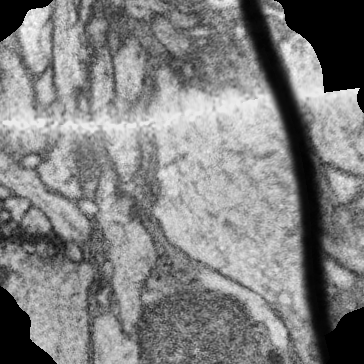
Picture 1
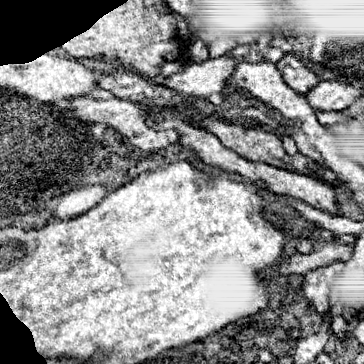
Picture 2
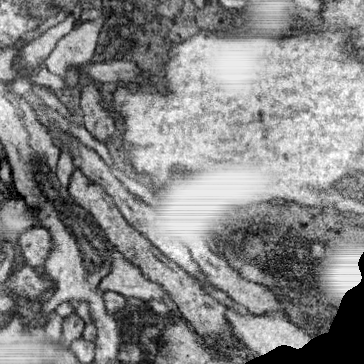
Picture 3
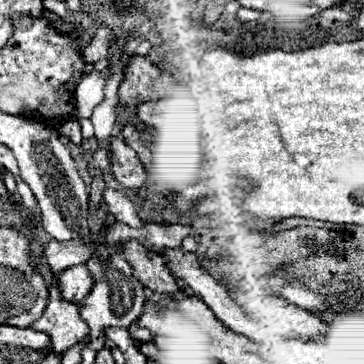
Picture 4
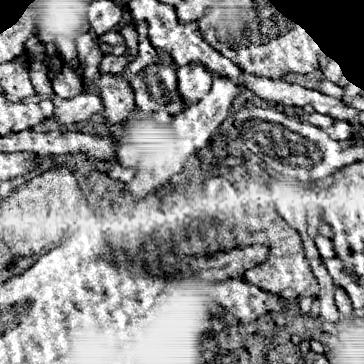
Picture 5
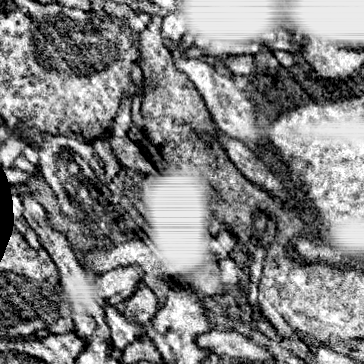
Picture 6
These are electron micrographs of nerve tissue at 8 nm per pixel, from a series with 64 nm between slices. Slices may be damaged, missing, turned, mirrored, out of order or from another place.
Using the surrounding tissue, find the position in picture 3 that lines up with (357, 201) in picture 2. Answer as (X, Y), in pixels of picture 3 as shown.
(18, 107)

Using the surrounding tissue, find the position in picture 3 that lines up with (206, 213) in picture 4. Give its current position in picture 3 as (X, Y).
(175, 177)

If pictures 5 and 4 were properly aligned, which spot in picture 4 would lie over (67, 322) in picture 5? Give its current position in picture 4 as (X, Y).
(339, 155)

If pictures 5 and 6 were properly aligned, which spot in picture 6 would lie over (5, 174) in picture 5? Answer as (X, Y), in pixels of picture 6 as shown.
(308, 342)

